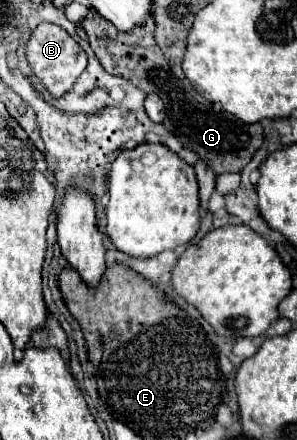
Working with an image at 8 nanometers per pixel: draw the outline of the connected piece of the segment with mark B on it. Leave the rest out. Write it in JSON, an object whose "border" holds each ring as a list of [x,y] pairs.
{"border":[[[41,23],[31,31],[31,37],[25,47],[25,55],[27,55],[27,61],[29,61],[35,77],[43,81],[43,85],[47,87],[51,97],[61,97],[69,89],[73,89],[75,79],[87,67],[85,51],[77,45],[77,41],[73,37],[69,37],[59,25],[53,25],[53,23]]]}

